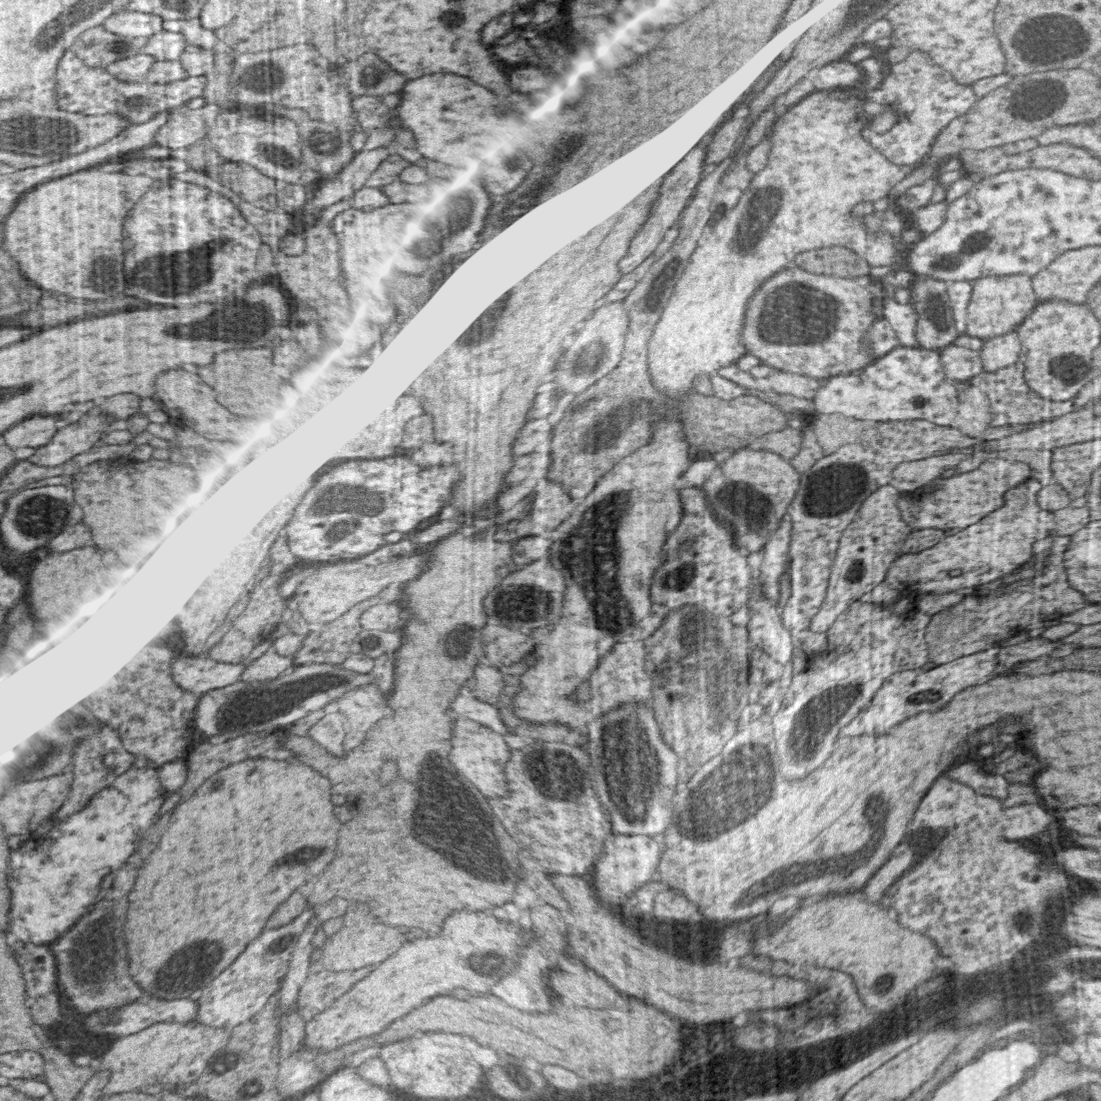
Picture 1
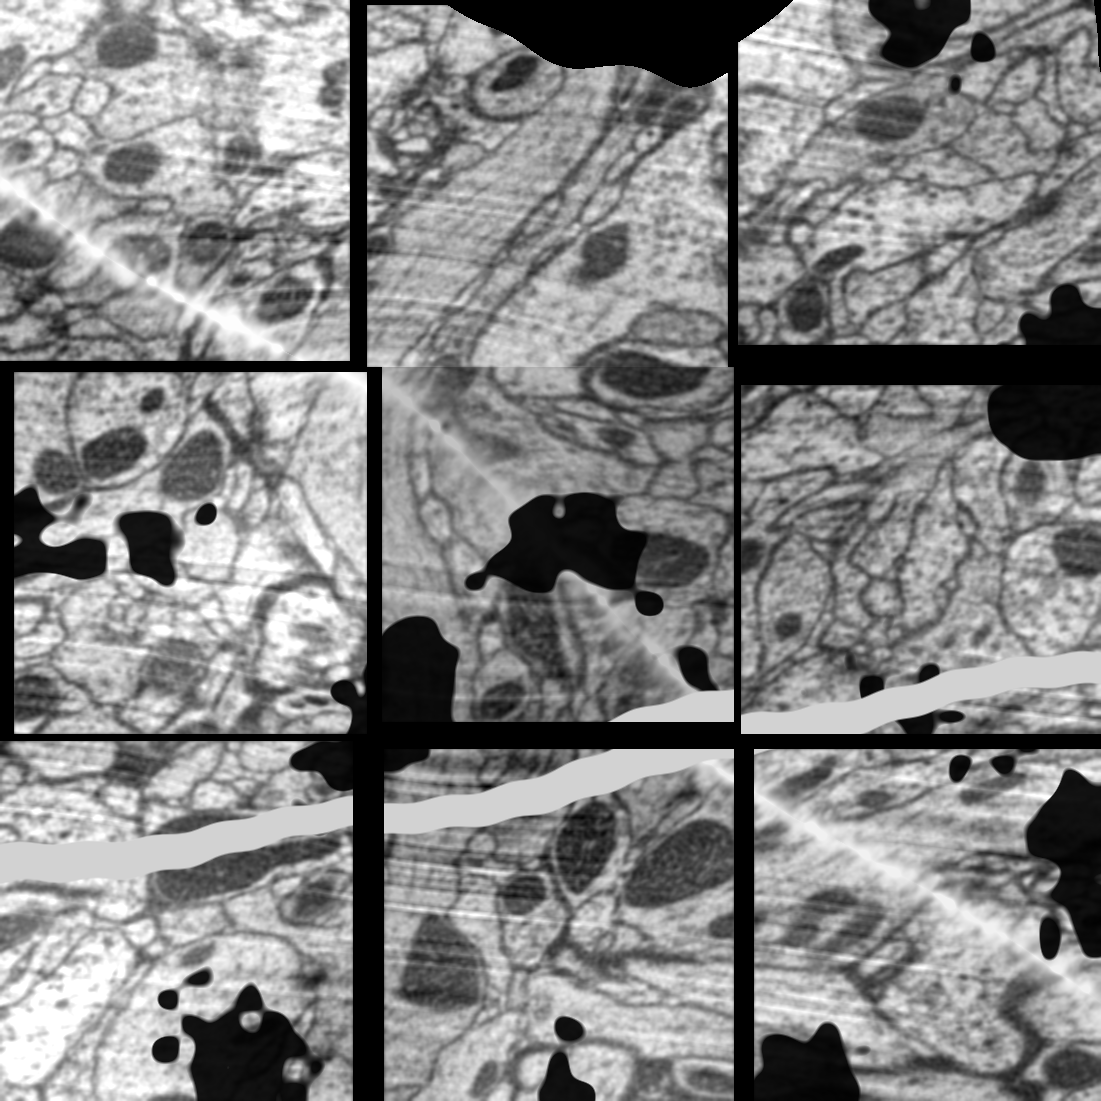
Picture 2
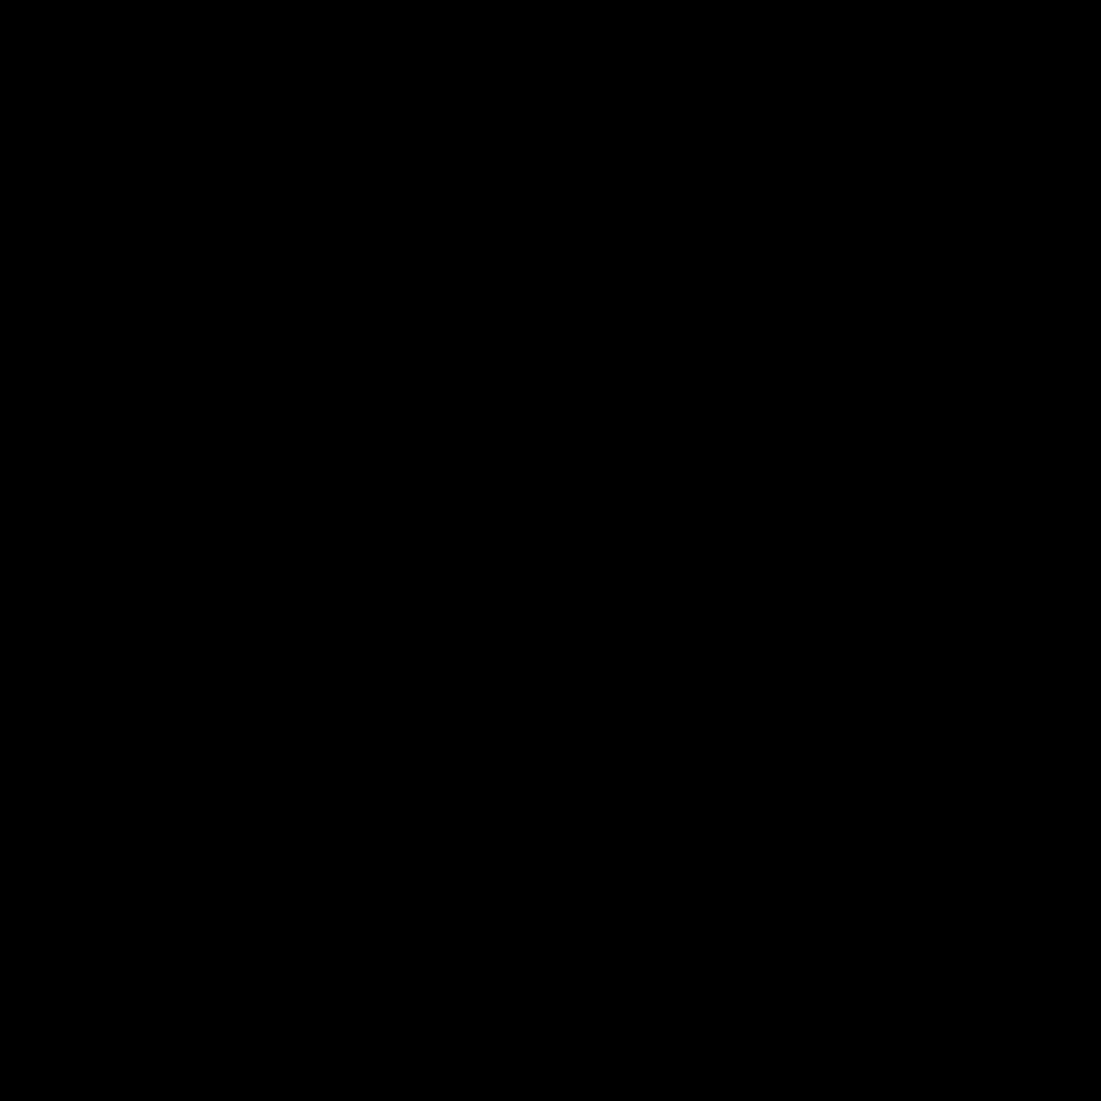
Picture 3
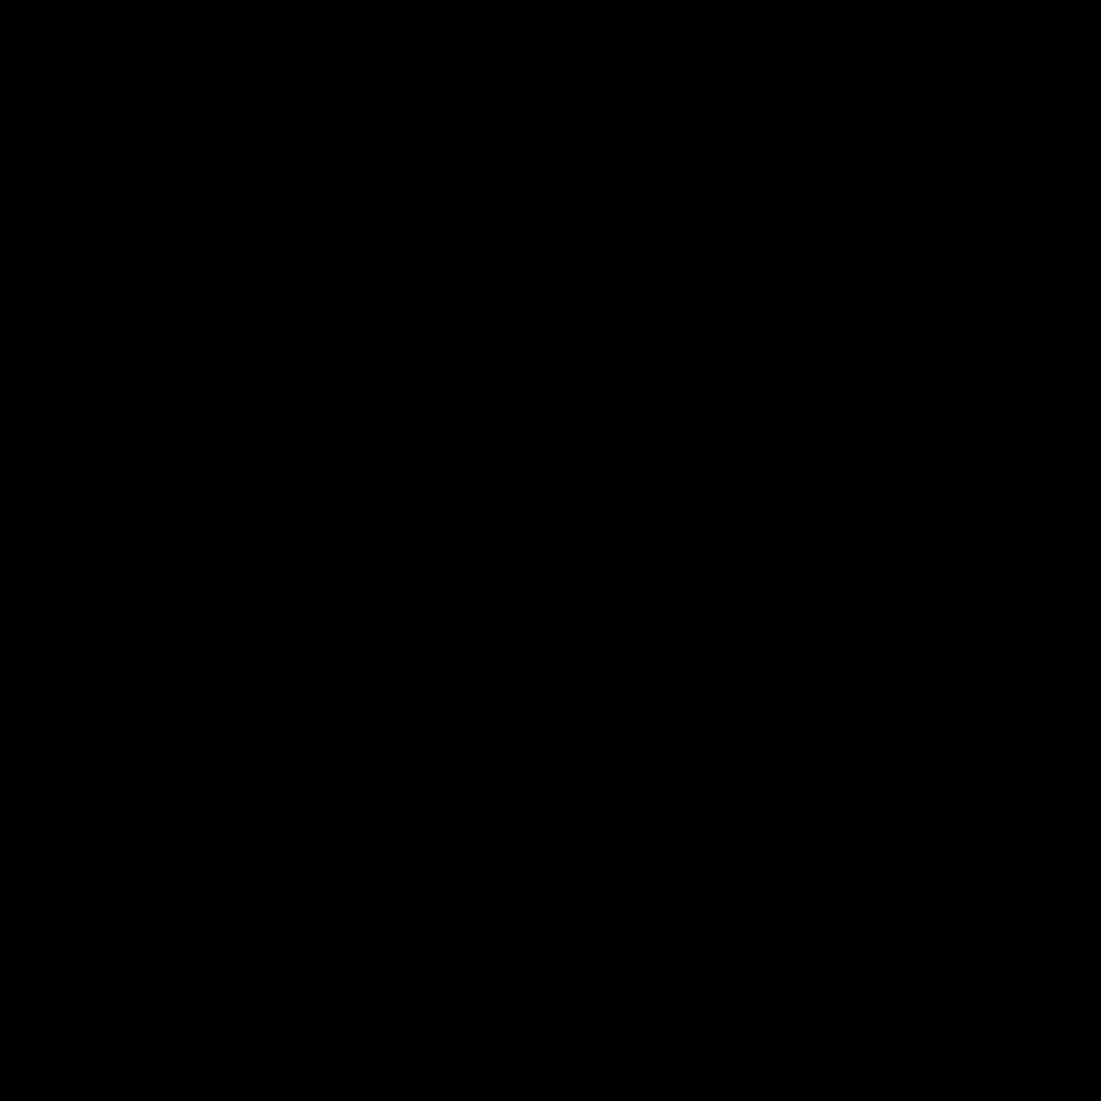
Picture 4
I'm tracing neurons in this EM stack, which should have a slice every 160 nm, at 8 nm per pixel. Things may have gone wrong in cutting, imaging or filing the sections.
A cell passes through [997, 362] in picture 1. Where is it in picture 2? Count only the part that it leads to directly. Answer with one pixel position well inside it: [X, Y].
[887, 323]

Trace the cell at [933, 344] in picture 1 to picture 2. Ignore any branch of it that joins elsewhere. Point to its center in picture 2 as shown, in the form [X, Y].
[803, 313]

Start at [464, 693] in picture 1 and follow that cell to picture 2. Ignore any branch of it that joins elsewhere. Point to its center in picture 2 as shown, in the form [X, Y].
[488, 867]

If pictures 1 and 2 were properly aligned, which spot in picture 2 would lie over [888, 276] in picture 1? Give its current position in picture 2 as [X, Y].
[763, 299]

